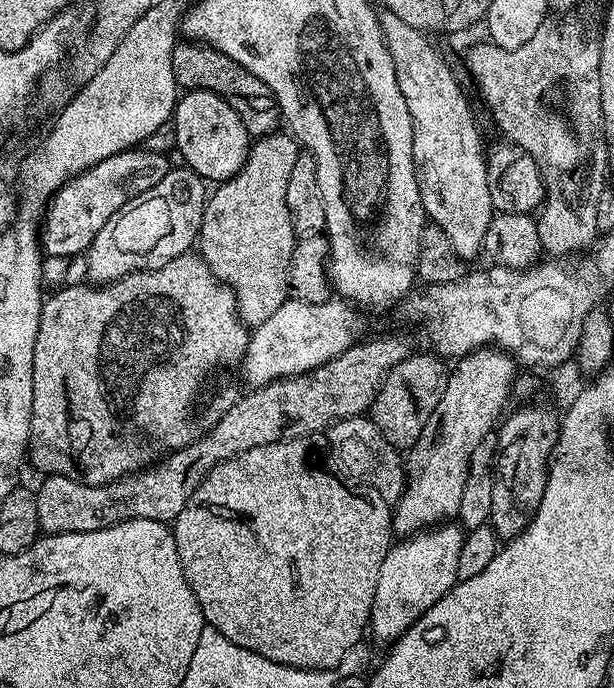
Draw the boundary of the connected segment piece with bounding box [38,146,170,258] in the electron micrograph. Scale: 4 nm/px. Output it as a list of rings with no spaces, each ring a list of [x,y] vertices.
[[[137,146],[128,148],[124,152],[114,154],[102,162],[98,162],[94,167],[87,168],[85,172],[80,172],[74,178],[70,178],[61,186],[55,196],[48,201],[46,211],[42,216],[42,227],[38,232],[38,240],[43,251],[50,256],[66,256],[75,258],[76,255],[87,253],[89,246],[94,242],[98,230],[110,222],[112,216],[118,215],[120,211],[134,199],[141,196],[146,190],[158,186],[162,178],[170,171],[169,157],[163,152],[151,152],[147,146]]]

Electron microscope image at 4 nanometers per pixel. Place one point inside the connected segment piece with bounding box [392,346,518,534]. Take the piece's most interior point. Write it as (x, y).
(476, 390)

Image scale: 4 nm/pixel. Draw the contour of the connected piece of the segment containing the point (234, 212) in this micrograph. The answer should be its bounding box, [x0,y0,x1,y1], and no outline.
[198,130,302,329]

